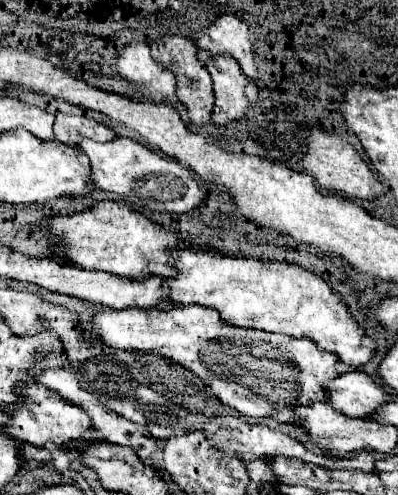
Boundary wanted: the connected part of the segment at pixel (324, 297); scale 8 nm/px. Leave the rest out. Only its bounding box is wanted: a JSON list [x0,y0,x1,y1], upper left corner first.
[167,249,377,369]

